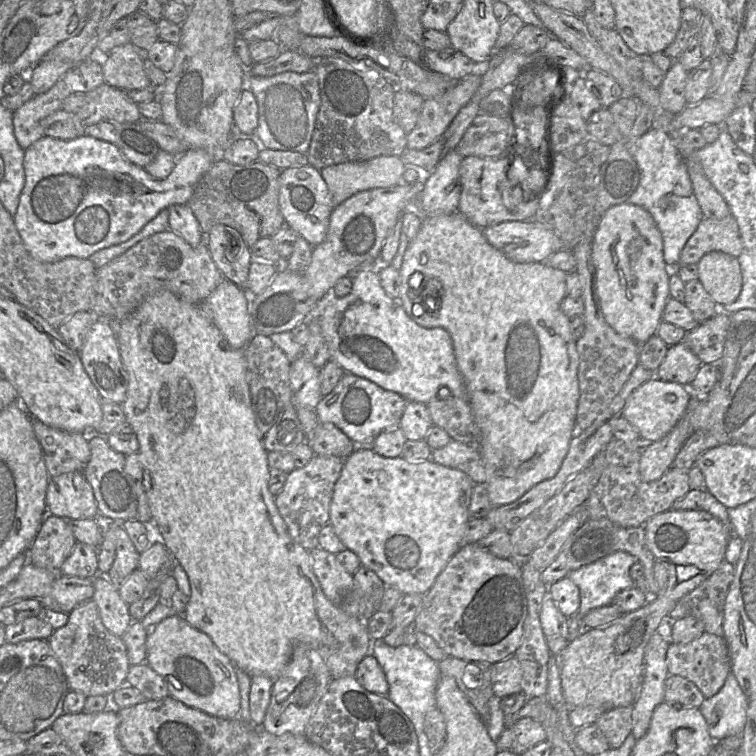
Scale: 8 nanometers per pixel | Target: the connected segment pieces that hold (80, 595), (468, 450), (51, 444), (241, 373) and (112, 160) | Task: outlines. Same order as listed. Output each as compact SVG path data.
M57 575L49 593L41 599L41 604L69 614L80 604L92 599L93 594L93 578Z
M452 439L442 448L432 450L431 459L444 466L463 471L475 484L485 484L487 481L481 455L473 446Z
M33 417L32 426L50 476L83 471L91 455L88 434L54 428Z
M161 290L157 292L156 294L150 296L147 298L134 312L132 312L130 315L128 315L126 318L120 320L115 324L115 332L116 332L116 338L118 342L118 346L120 349L120 355L122 358L123 365L125 367L125 370L128 374L128 387L127 387L127 392L126 392L126 398L124 402L122 403L123 411L126 417L126 422L128 425L130 425L137 435L138 441L139 441L139 450L137 453L140 453L143 457L144 460L146 461L146 465L148 468L150 468L152 472L152 478L151 478L151 488L149 491L146 491L147 494L147 500L151 512L151 522L154 524L156 536L158 536L161 541L163 542L164 546L168 549L170 552L171 556L175 560L175 563L179 563L184 570L187 573L190 587L191 587L191 595L188 599L188 603L186 606L186 610L183 614L184 619L187 621L188 624L190 624L192 627L196 628L197 630L205 633L210 637L214 645L225 655L229 657L229 659L233 662L236 668L244 670L245 672L249 673L251 676L254 675L263 675L266 677L269 677L270 679L274 680L276 679L284 670L285 666L287 665L293 644L297 641L304 642L309 644L312 648L317 650L317 652L321 655L323 658L325 664L327 665L332 679L336 678L341 678L341 677L348 677L348 676L354 676L355 672L357 670L357 667L361 660L371 652L371 647L370 645L370 635L367 629L367 626L365 624L365 621L361 617L354 617L351 616L338 607L336 607L324 594L319 581L317 577L315 576L313 569L312 569L312 563L310 560L310 554L309 551L295 542L292 537L289 535L287 526L282 518L282 516L279 513L279 510L275 504L275 496L269 491L268 487L268 480L269 480L269 465L267 461L267 452L261 437L260 437L260 432L259 429L255 423L255 417L254 413L252 410L252 405L251 405L251 397L250 397L250 390L249 390L249 385L247 382L246 378L246 357L245 357L245 349L234 349L232 348L224 336L222 335L221 331L218 329L218 327L214 324L214 322L204 313L202 310L200 304L191 304L188 303L181 298L179 298L177 295L172 293L169 290Z
M85 134L70 140L44 136L25 151L25 185L14 222L27 250L41 262L53 263L66 257L89 258L103 248L127 241L160 211L172 205L187 204L196 184L215 159L203 149L188 149L177 157L170 175L158 180L146 169L127 161L113 143Z

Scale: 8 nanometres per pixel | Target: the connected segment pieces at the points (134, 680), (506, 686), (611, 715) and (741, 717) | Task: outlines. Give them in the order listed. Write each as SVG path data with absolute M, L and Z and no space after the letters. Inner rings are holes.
M146 661L129 667L126 684L138 689L146 700L159 700L170 696L163 678Z
M515 656L491 665L491 682L495 696L500 698L522 691L522 667Z
M617 707L606 710L595 722L606 737L610 748L620 747L632 732L633 707Z
M728 674L722 688L699 707L715 742L727 736L742 735L747 718L748 701L735 675Z

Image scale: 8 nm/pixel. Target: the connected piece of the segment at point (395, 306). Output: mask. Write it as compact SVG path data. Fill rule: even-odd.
M360 270L352 279L352 289L349 294L344 297L336 297L330 295L319 309L312 316L317 316L319 324L322 329L323 336L327 342L327 346L330 352L330 360L336 362L343 370L347 373L351 373L363 378L366 378L385 390L390 390L396 392L403 396L407 401L420 402L427 404L431 399L433 399L438 392L442 389L450 391L450 394L454 397L460 397L468 400L466 386L464 384L462 375L459 372L451 336L449 333L441 327L426 328L418 325L413 319L411 319L404 308L401 306L399 301L391 298L383 289L380 278L376 270Z

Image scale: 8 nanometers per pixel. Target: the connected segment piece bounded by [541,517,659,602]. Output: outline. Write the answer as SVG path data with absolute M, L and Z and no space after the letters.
M608 517L601 519L587 519L576 529L560 550L554 561L541 571L541 579L547 585L567 577L567 575L584 565L590 564L617 551L625 551L637 557L643 566L643 578L647 579L651 593L647 593L646 601L653 601L659 592L653 577L655 558L647 547L644 525L641 527L621 527L614 524Z

